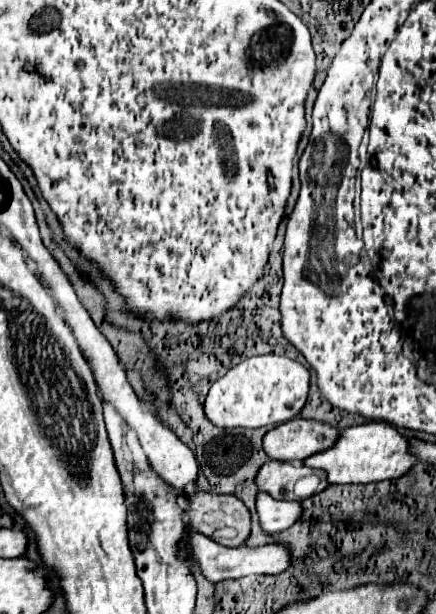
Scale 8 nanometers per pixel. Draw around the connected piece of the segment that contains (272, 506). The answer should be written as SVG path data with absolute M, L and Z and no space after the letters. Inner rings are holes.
M267 493L257 495L257 515L261 521L261 527L267 533L279 533L291 527L299 515L303 515L303 507L297 501L277 501Z

